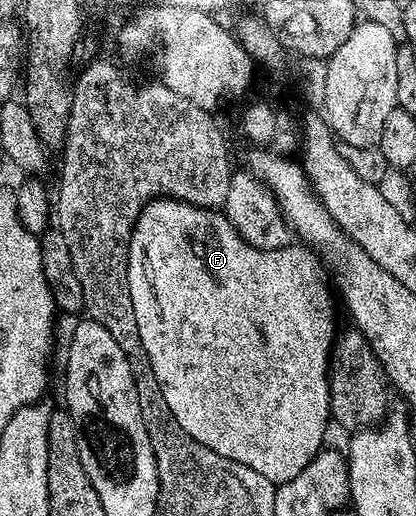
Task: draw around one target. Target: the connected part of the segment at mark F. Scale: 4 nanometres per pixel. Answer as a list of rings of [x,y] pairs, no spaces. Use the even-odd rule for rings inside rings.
[[[156,198],[143,207],[135,223],[127,273],[129,298],[133,298],[133,314],[141,334],[141,346],[145,346],[145,354],[149,354],[149,366],[153,366],[157,386],[161,386],[161,394],[165,394],[165,402],[169,410],[173,410],[173,418],[181,422],[181,430],[185,430],[189,438],[201,442],[201,446],[209,446],[209,450],[221,454],[221,458],[241,462],[241,466],[257,470],[257,474],[269,478],[277,486],[297,478],[297,474],[301,474],[301,470],[305,470],[305,466],[309,466],[309,462],[313,462],[315,455],[324,447],[323,439],[327,436],[327,424],[331,420],[327,378],[337,327],[335,300],[327,289],[328,277],[320,257],[310,247],[299,242],[288,243],[286,248],[254,248],[239,237],[239,232],[222,211],[198,208],[183,200]]]

